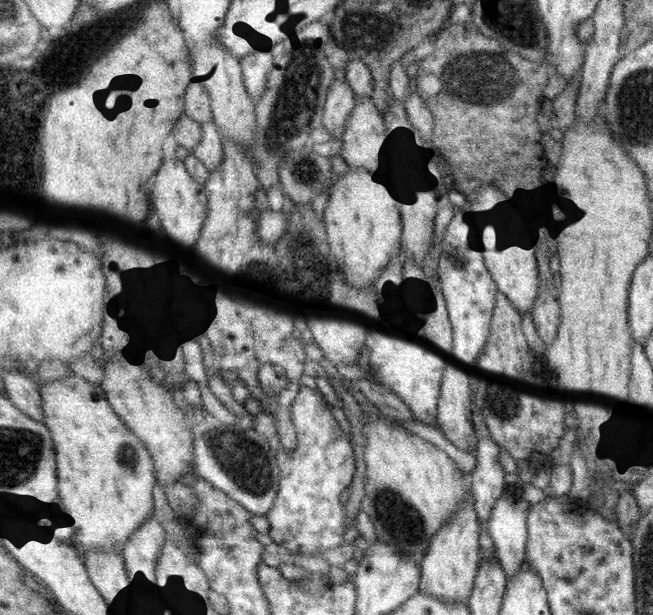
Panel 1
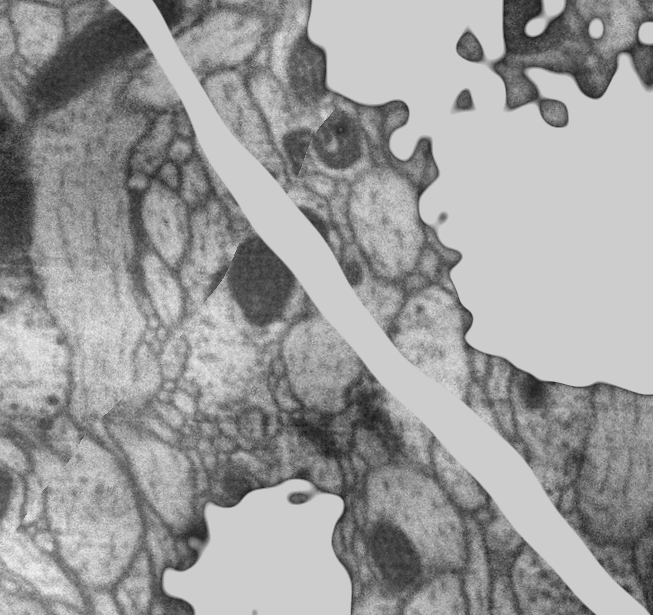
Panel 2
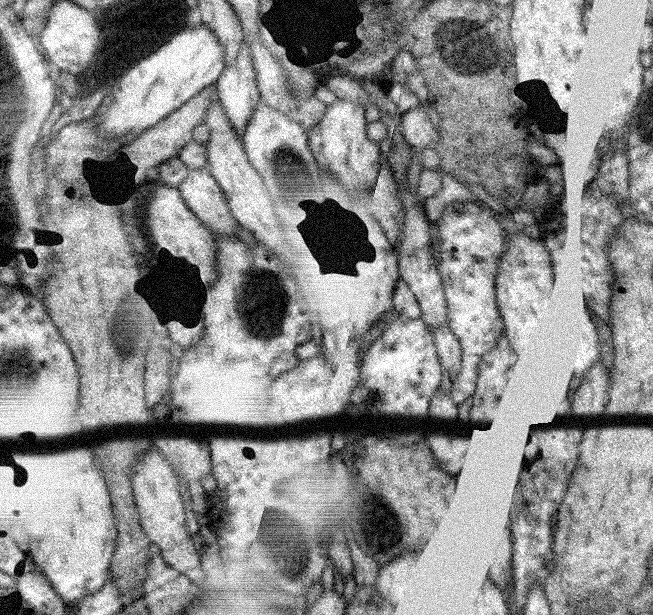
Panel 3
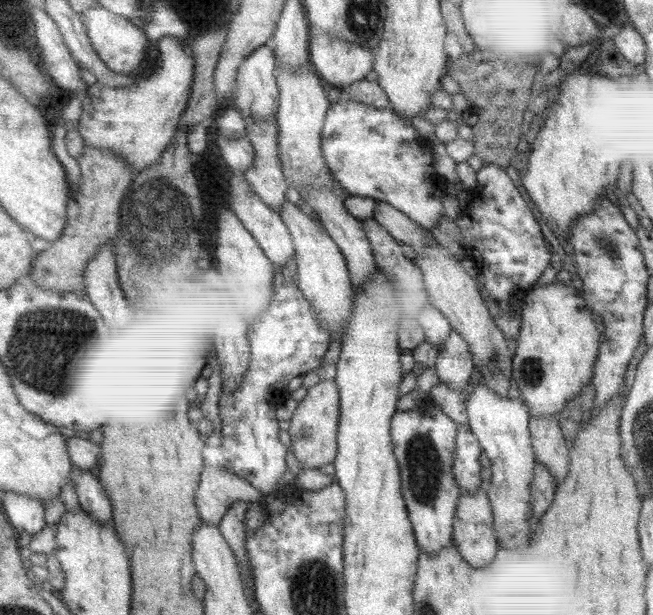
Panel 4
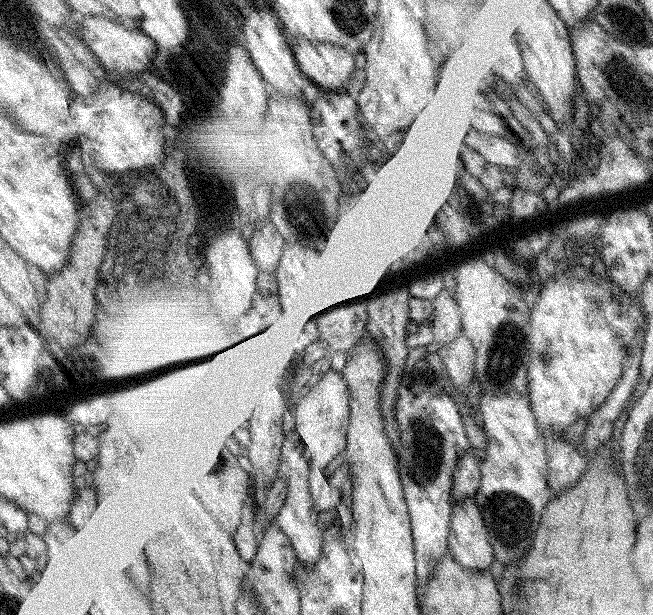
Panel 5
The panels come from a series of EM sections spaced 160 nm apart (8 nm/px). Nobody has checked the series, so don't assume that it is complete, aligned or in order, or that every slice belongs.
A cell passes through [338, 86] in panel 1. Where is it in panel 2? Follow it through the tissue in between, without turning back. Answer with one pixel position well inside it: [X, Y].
[371, 118]

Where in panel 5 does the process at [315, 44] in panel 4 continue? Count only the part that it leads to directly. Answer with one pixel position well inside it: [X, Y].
[328, 67]

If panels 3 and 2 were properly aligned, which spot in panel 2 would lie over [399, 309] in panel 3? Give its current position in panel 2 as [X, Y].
[433, 287]

